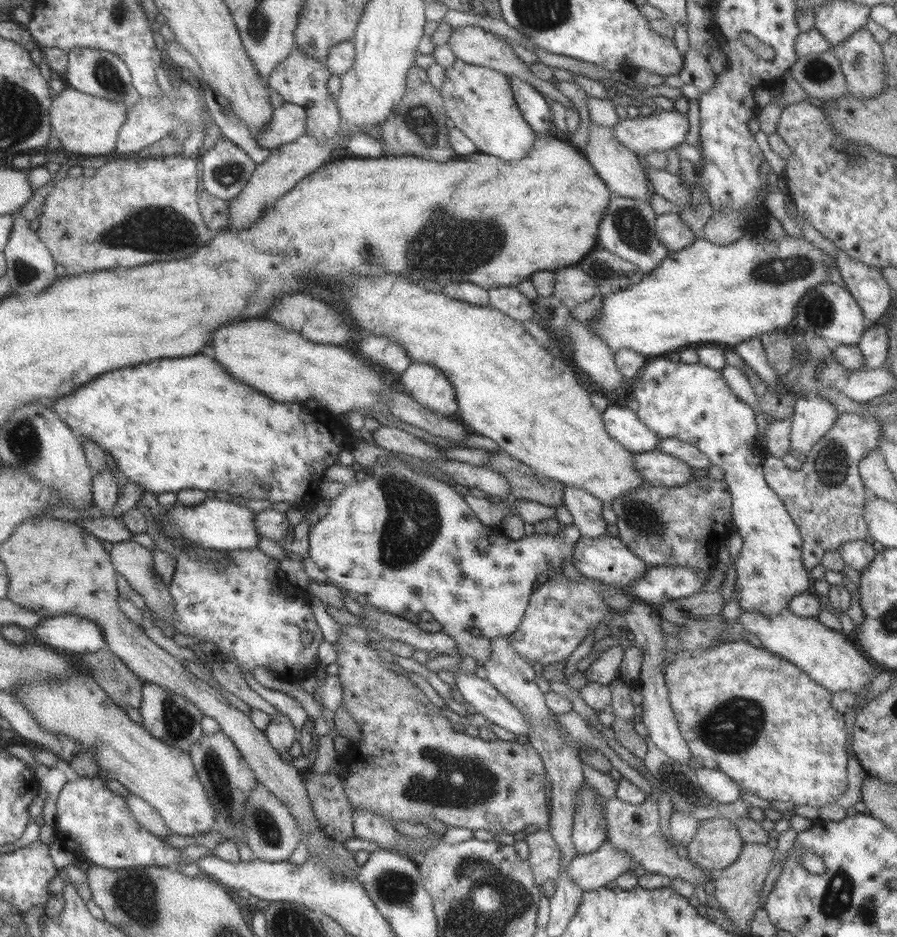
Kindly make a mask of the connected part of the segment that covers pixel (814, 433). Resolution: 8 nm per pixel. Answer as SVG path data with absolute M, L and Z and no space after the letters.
M797 395L790 416L788 454L795 456L793 452L799 452L806 456L811 447L831 428L838 414L828 400L818 395Z

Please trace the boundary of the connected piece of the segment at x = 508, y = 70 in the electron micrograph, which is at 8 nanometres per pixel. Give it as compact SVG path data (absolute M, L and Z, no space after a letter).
M459 26L451 31L451 36L449 36L449 40L447 40L446 44L449 50L451 50L451 53L455 56L455 59L495 70L505 76L515 76L515 78L528 82L539 94L542 94L548 102L557 102L565 107L566 111L573 109L573 104L569 102L549 80L539 80L539 77L531 73L529 68L515 55L505 40L494 36L494 34L491 34L489 31L477 28L477 26Z

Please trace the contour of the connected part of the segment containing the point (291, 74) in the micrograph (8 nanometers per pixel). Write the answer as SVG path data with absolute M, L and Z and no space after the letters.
M293 48L291 53L267 77L268 87L281 96L284 102L304 108L305 135L319 142L335 138L338 134L339 111L335 107L334 96L331 96L326 86L326 80L329 78L331 74L323 63L305 57L297 48Z

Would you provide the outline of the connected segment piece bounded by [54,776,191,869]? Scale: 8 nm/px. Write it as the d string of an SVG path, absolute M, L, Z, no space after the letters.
M94 776L94 777L91 777L91 778L87 778L87 777L69 777L69 779L67 780L67 782L65 783L65 785L63 786L62 790L59 792L59 795L56 799L56 818L55 818L55 824L54 824L54 827L55 827L55 834L56 834L56 838L58 840L61 840L62 843L64 845L67 845L66 849L69 851L69 852L72 852L77 859L83 859L85 861L88 861L89 863L91 863L92 865L95 865L95 866L101 866L103 868L107 868L107 869L123 869L123 868L137 868L138 866L165 866L165 867L176 867L178 864L190 864L190 862L188 863L183 863L183 862L179 862L179 849L178 848L174 848L174 847L171 847L171 845L165 843L165 840L160 837L160 836L157 836L157 835L154 835L154 834L151 834L144 826L141 826L134 818L133 818L133 815L131 814L131 811L129 810L129 807L127 806L127 803L126 803L126 800L119 796L118 794L113 794L113 792L111 792L111 790L109 790L109 788L107 788L107 786L105 786L105 779L101 776Z

